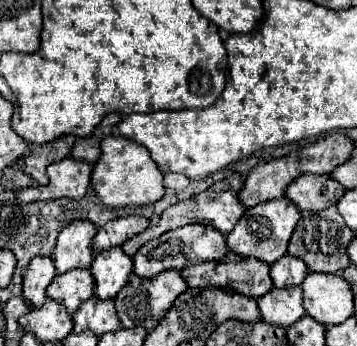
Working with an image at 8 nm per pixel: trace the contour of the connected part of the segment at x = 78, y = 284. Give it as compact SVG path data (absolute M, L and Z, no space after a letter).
M70 270L66 274L58 274L46 290L50 300L60 302L66 312L74 314L78 306L94 296L94 280L90 270Z

